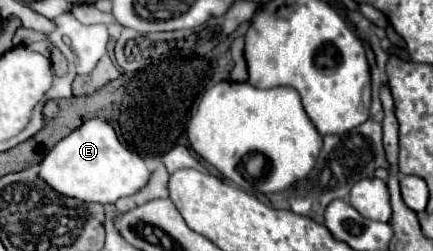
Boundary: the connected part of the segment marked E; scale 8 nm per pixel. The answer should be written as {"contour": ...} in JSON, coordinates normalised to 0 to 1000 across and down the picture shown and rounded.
{"contour":[[[215,466],[178,506],[164,538],[141,554],[104,618],[90,705],[99,705],[99,721],[155,785],[261,817],[270,793],[330,753],[349,705],[349,681],[339,673],[330,618],[298,602],[275,562],[261,498],[247,474]]]}

